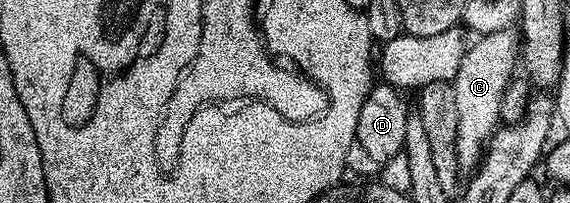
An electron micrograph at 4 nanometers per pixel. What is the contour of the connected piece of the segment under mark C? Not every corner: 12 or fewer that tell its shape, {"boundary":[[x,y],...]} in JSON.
{"boundary":[[506,29],[468,44],[452,84],[457,160],[480,164],[502,122],[500,106],[519,35]]}

